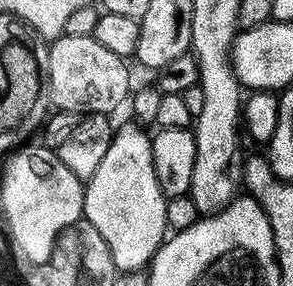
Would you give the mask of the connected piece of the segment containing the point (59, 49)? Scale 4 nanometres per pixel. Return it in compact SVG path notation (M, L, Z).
M63 34L49 43L46 56L46 89L48 102L55 111L64 114L113 115L113 110L127 101L131 93L127 59L108 52L91 35Z

